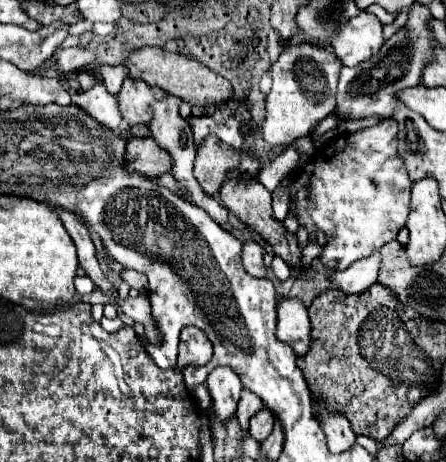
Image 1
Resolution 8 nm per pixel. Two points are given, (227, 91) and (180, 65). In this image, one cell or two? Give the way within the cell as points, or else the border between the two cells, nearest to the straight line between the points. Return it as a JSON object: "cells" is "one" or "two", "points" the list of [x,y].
{"cells":"one","points":[[201,79]]}

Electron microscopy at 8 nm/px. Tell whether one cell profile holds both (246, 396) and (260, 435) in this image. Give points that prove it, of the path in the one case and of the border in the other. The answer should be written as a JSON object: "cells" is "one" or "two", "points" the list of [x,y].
{"cells":"two","points":[[248,431],[249,422],[250,419],[253,417],[253,414],[260,412],[263,408],[266,407]]}

